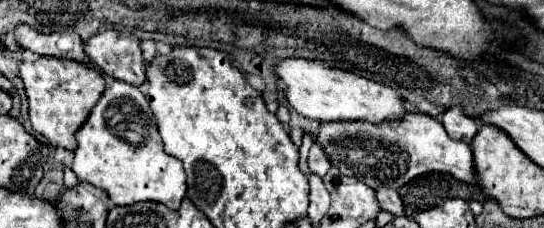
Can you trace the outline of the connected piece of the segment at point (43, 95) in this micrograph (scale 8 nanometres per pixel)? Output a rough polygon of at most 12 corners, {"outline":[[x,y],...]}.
{"outline":[[22,60],[32,128],[74,150],[74,132],[104,92],[92,66]]}

